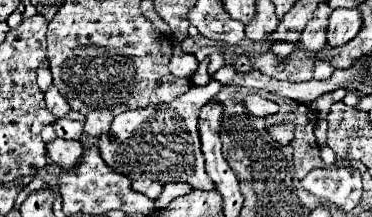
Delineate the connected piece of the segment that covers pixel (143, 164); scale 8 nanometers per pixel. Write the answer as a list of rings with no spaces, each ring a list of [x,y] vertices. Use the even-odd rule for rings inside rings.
[[[210,81],[210,93],[184,93],[182,97],[174,99],[172,103],[166,105],[150,105],[146,109],[138,109],[138,111],[126,111],[122,115],[118,115],[110,127],[110,133],[100,135],[100,153],[102,159],[106,161],[108,167],[112,167],[114,171],[130,177],[132,181],[138,177],[154,177],[154,181],[162,181],[162,183],[170,183],[170,181],[186,181],[190,183],[194,189],[202,189],[202,191],[212,191],[216,189],[214,181],[206,175],[204,169],[204,155],[200,151],[200,135],[198,135],[198,113],[200,109],[220,91],[220,83],[218,81]]]

